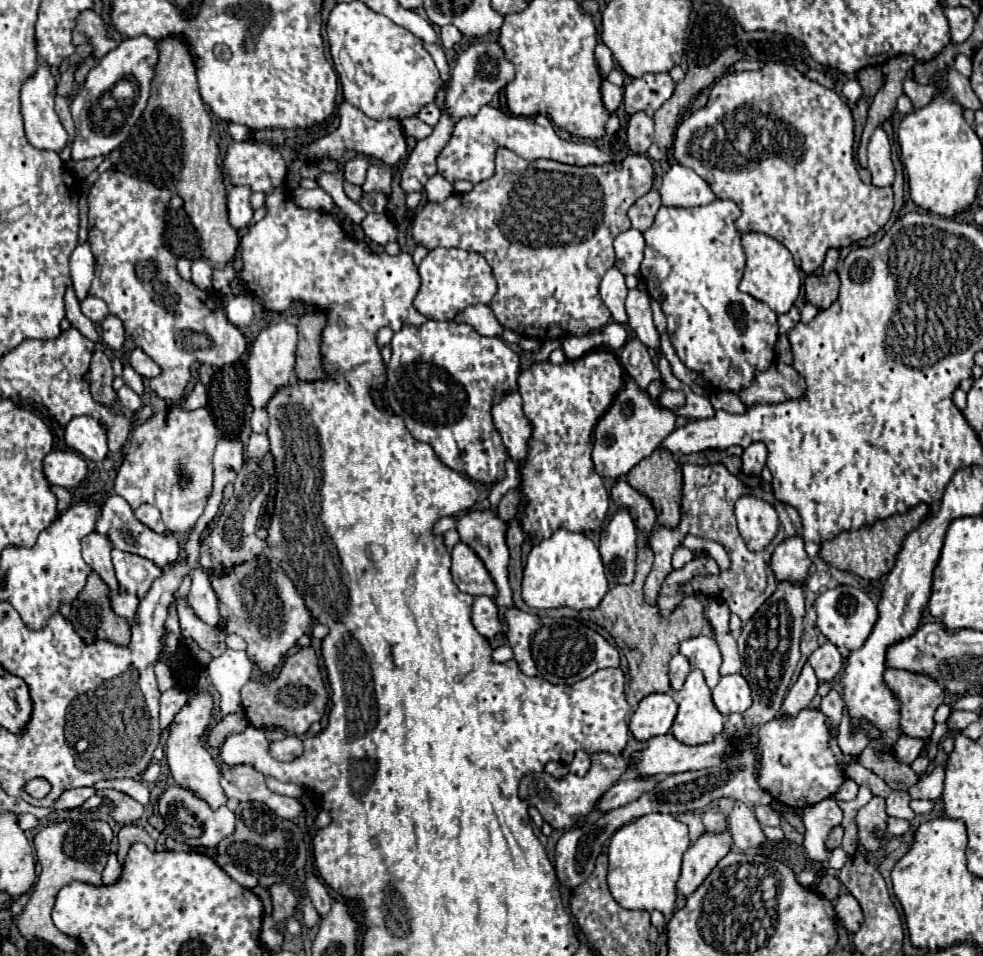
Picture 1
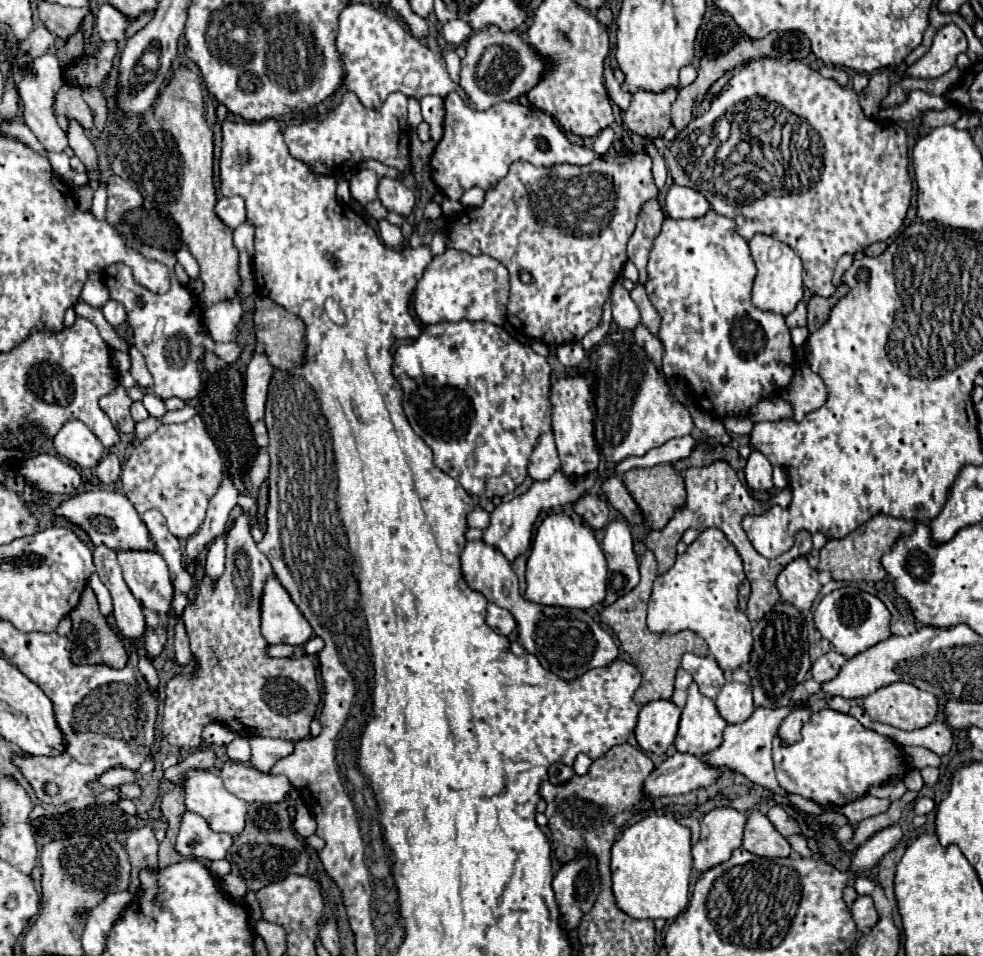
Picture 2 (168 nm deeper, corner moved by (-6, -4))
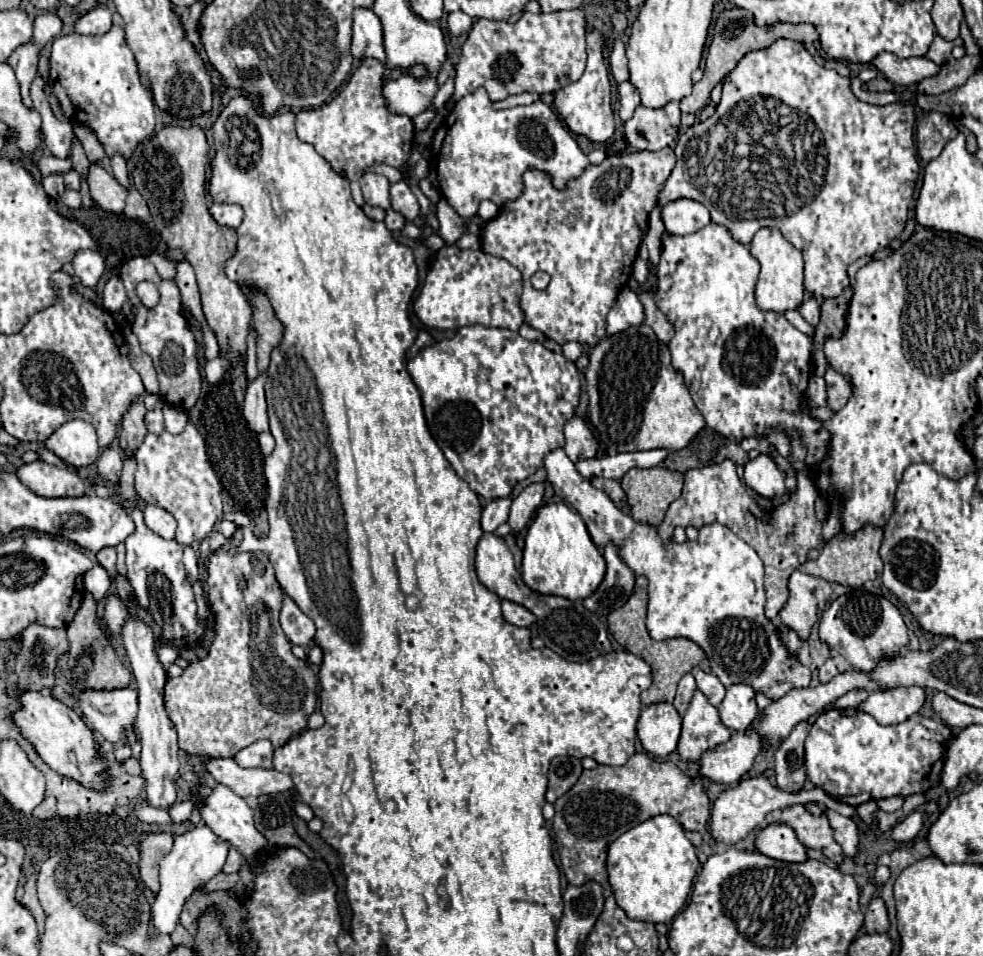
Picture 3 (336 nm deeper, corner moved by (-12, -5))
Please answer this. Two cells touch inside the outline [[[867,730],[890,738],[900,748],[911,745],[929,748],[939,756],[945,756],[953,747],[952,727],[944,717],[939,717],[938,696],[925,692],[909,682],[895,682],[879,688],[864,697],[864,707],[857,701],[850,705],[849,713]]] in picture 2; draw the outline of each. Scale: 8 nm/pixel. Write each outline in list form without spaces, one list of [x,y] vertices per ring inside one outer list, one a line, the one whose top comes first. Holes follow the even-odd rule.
[[[895,682],[864,697],[864,709],[871,719],[905,731],[925,728],[939,718],[938,696],[925,692],[909,682]]]
[[[857,701],[850,705],[848,714],[856,718],[867,730],[877,732],[877,734],[885,736],[885,738],[894,740],[900,748],[906,745],[919,746],[929,748],[939,756],[945,756],[954,746],[953,729],[948,725],[948,721],[944,717],[937,718],[925,728],[905,731],[871,719],[864,707],[860,707]]]

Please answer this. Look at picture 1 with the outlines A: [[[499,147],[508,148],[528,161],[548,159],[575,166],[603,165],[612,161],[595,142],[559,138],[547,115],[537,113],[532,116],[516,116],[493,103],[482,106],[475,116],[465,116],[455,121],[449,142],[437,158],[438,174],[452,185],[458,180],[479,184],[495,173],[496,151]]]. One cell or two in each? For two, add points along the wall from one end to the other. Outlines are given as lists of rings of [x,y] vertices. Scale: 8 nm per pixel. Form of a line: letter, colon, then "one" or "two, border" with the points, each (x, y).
A: one

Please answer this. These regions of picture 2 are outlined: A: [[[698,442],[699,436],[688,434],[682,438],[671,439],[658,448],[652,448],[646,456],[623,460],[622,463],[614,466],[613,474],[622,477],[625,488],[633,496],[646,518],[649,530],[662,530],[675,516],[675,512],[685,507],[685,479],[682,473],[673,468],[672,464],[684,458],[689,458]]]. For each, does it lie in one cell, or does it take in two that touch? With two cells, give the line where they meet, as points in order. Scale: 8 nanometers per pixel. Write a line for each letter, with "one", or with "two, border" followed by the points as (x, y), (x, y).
A: two, border (671, 465), (669, 463), (658, 463), (651, 466), (631, 467), (621, 476)

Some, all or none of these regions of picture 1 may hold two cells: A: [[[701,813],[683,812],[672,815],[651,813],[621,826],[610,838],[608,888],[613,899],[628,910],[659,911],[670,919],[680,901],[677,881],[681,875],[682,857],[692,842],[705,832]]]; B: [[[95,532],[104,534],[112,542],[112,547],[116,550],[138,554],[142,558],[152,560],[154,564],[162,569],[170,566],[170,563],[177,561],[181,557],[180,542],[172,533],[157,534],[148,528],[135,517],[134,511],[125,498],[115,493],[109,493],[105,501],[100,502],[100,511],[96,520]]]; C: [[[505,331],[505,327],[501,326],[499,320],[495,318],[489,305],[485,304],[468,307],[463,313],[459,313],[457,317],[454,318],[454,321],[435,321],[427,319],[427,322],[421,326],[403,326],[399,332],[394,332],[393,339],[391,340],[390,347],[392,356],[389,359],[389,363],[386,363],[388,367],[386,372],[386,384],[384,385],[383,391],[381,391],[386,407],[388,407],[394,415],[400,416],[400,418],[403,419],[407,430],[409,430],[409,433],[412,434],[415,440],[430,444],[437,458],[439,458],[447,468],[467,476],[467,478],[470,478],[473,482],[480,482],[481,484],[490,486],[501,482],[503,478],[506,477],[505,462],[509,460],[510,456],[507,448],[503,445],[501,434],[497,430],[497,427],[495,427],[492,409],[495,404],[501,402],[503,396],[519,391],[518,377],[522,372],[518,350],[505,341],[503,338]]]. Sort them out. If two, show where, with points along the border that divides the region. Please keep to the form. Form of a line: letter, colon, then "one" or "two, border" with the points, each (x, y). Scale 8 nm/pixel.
A: two, border (674, 817), (687, 827), (688, 839), (691, 842)
B: one
C: two, border (454, 321), (465, 321), (483, 335), (502, 337)

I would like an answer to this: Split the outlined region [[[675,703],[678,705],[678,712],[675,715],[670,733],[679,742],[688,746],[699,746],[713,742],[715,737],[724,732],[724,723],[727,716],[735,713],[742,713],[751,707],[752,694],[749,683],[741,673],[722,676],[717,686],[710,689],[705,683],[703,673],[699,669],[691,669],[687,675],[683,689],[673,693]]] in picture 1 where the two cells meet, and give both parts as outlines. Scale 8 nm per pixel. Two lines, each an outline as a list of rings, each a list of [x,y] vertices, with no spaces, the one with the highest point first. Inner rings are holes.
[[[691,669],[687,675],[683,689],[673,693],[675,703],[678,705],[678,712],[675,715],[670,733],[679,742],[688,746],[699,746],[713,742],[715,737],[724,732],[725,719],[723,714],[717,710],[712,700],[712,689],[705,683],[703,673],[699,669]]]
[[[741,673],[722,676],[717,686],[712,688],[712,700],[724,718],[730,714],[745,712],[752,703],[749,683]]]

